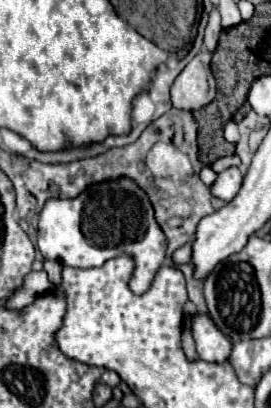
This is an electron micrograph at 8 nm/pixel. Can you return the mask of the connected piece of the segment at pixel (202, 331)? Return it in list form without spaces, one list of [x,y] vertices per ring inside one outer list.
[[[195,316],[193,320],[193,338],[197,344],[197,354],[203,362],[229,362],[231,342],[213,326],[211,318]]]

